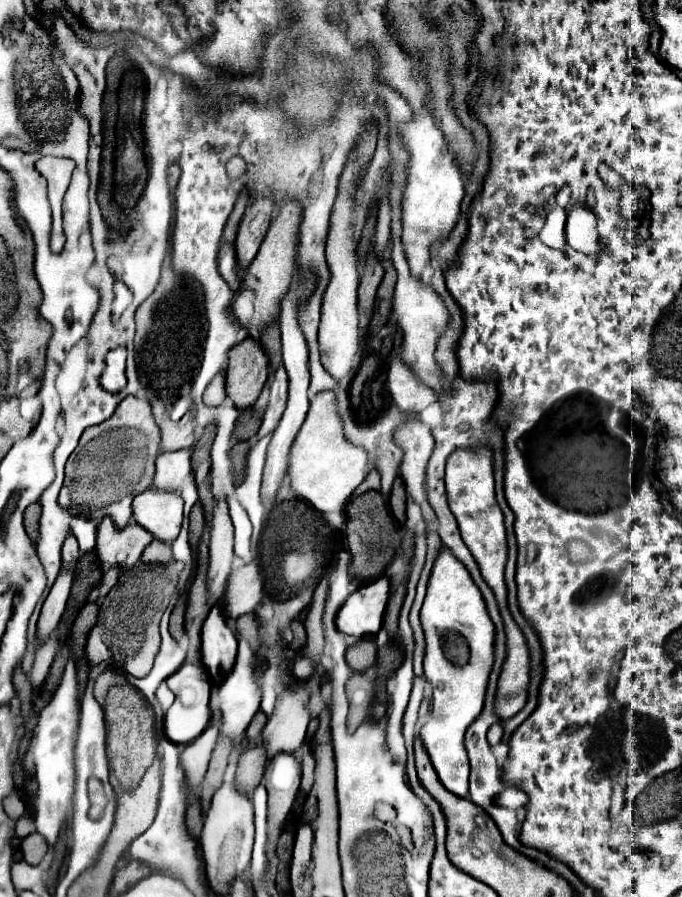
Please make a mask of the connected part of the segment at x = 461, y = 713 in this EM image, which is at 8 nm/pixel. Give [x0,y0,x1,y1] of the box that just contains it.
[420,547,496,797]

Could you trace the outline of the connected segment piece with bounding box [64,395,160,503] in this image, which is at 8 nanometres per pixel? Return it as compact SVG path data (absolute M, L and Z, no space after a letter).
M128 395L104 423L84 431L76 451L66 463L64 487L82 487L82 483L94 483L94 487L130 487L130 503L134 499L134 487L142 483L142 475L150 475L154 481L154 463L160 455L160 431L154 423L150 403Z

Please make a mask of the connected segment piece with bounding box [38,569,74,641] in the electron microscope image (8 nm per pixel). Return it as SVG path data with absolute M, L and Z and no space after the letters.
M62 569L56 583L52 585L52 589L42 605L40 619L38 619L38 639L42 639L42 641L48 639L52 635L52 631L56 629L56 625L64 613L68 595L70 595L72 577L74 577L72 569Z

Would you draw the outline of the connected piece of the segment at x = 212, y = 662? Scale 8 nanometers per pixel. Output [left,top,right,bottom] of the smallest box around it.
[202,603,236,681]

